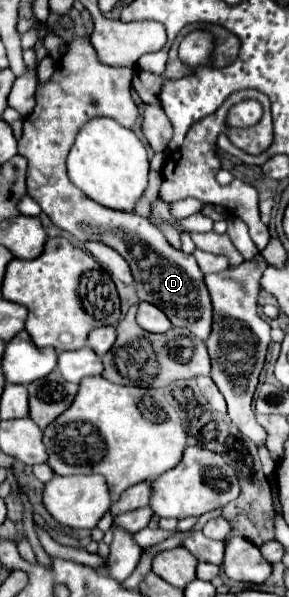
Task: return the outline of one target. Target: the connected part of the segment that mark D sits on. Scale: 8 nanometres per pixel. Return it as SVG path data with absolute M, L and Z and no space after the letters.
M76 36L68 44L68 52L60 58L60 62L58 62L52 78L48 80L48 84L38 84L36 106L34 106L32 114L24 118L24 134L18 140L18 154L28 160L28 178L26 178L28 194L40 204L42 212L48 214L48 218L58 228L70 232L80 242L98 240L98 242L112 246L116 252L120 252L124 256L124 260L130 264L130 270L132 270L132 276L136 282L136 290L138 290L138 298L158 306L170 318L170 322L174 326L188 328L200 340L208 340L208 334L212 332L212 300L210 300L208 288L204 284L204 276L202 276L194 256L172 248L166 242L166 238L160 234L160 230L156 226L152 226L152 222L148 222L146 218L142 218L134 212L108 210L108 208L92 202L80 188L76 188L70 182L70 178L66 174L66 156L72 148L76 132L80 130L80 126L86 120L90 120L94 116L110 116L126 128L134 126L140 112L138 112L138 106L134 104L132 94L130 94L130 80L132 80L130 68L108 66L108 64L102 64L98 60L98 54L96 54L90 38L78 38Z

